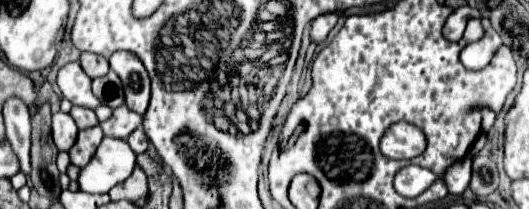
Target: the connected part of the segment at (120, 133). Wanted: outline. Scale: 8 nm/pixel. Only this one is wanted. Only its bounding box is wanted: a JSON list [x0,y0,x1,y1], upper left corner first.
[100,105,142,139]

